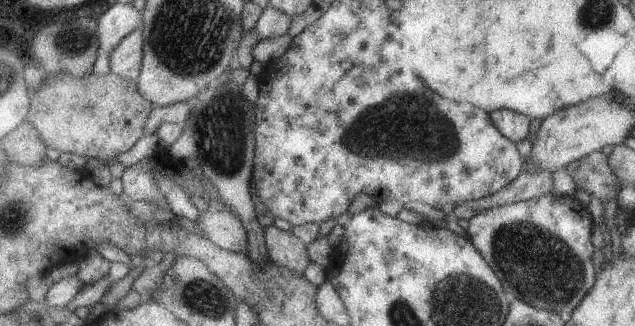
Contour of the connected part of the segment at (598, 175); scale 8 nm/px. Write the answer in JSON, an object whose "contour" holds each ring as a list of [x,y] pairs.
{"contour":[[[601,151],[591,152],[572,172],[573,182],[577,188],[586,190],[590,196],[598,200],[616,200],[618,193],[617,178],[608,166],[607,156]]]}

